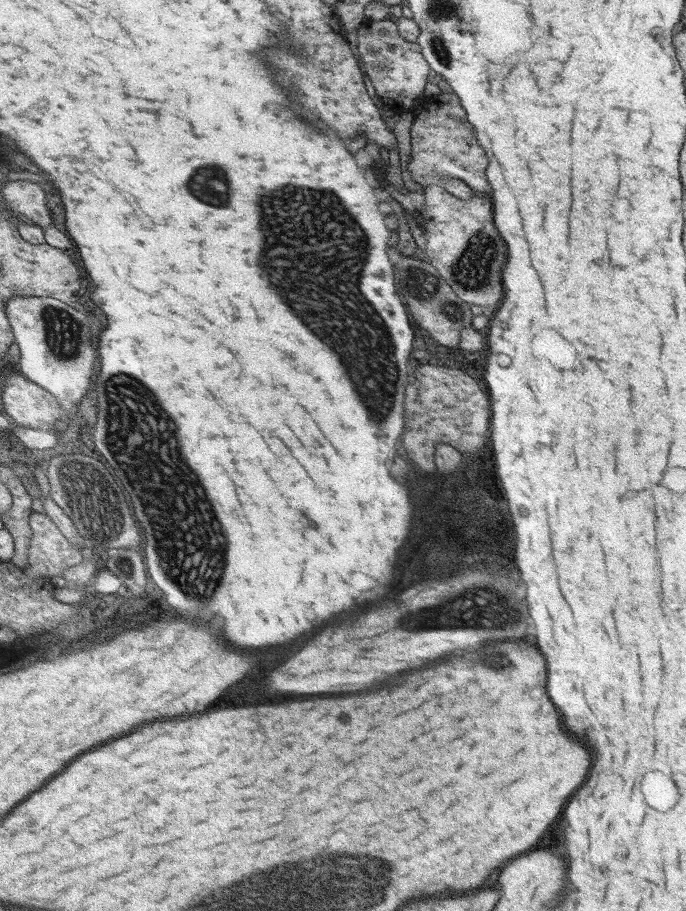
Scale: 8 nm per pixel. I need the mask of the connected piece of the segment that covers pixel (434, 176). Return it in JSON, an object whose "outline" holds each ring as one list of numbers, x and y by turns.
{"outline":[[455,94,437,95,437,102,431,102,415,113,410,127,411,138,409,174,412,179,423,187,435,185,443,191,443,177,459,179,474,192,484,193,488,185,484,175,487,157,484,150,474,138,474,130,465,120,465,114,455,98]]}

